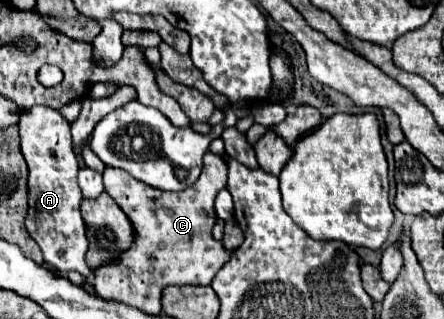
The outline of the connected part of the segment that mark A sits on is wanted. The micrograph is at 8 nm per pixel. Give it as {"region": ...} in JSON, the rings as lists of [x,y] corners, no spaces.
{"region":[[[35,105],[21,115],[19,121],[21,153],[29,167],[29,211],[27,211],[27,231],[37,241],[43,251],[45,263],[53,265],[59,273],[79,271],[89,277],[91,269],[85,263],[85,253],[89,247],[85,235],[85,221],[79,213],[79,203],[83,199],[77,185],[77,157],[71,147],[69,123],[55,109]]]}

